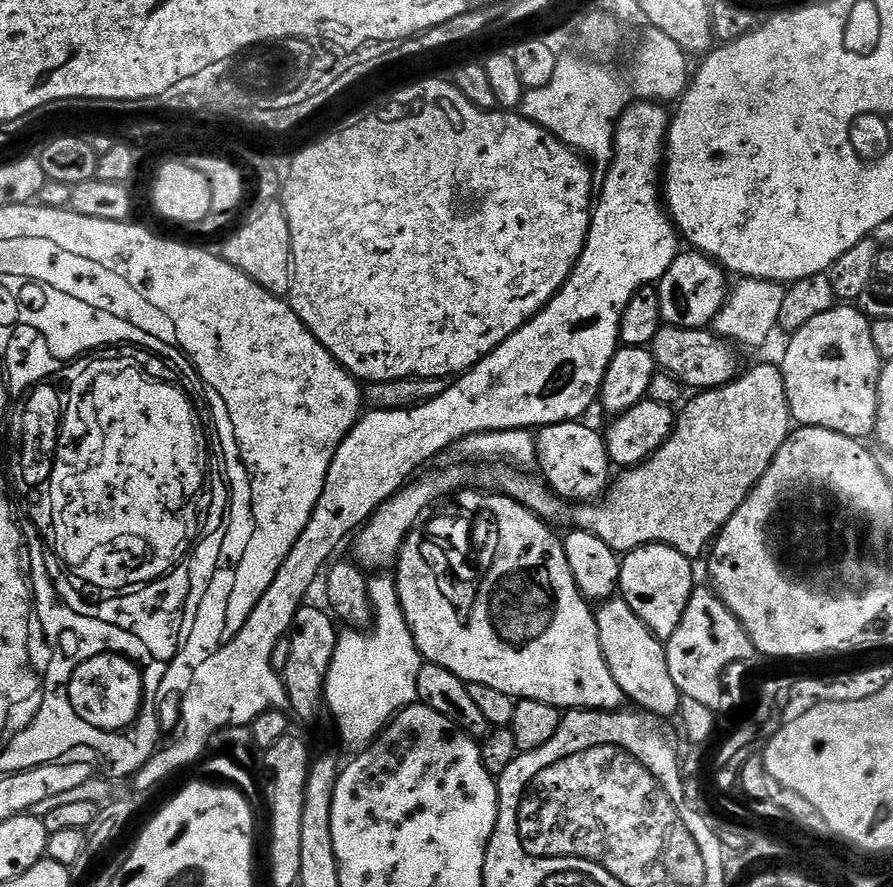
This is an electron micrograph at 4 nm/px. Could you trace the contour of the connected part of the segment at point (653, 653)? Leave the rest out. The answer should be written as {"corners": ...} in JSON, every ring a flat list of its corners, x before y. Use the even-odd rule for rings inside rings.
{"corners":[[622,599,603,601,595,613,606,666,610,666,610,674,614,674,614,682,618,682,625,697,633,700,637,709,651,712,653,716,675,717,679,713,682,697,678,686,674,686,674,678,670,678,665,641,658,639,646,622,642,622,642,618,638,618,638,614,634,614,634,610,630,610]]}

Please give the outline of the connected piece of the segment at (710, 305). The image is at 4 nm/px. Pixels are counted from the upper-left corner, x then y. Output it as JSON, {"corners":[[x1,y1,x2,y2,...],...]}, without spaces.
{"corners":[[695,250,681,251,670,270,658,281,664,324,673,328,707,329,728,298,730,283,727,279,724,269,712,257]]}

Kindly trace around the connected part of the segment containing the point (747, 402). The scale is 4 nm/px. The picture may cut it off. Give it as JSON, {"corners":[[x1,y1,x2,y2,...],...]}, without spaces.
{"corners":[[760,364,757,368,752,368,743,374,731,380,729,384,723,384,721,388,710,388,700,390,695,393,696,396,688,405,683,405,684,413,681,411,676,417,676,427,673,428,670,438,661,446,657,452,649,456,647,460,636,465,634,468,621,471,611,481,610,487,605,491,603,497,595,503,580,502,568,512,568,520,572,523,573,529,581,532,593,532,598,538,602,538,602,542,606,542,606,546,613,548,618,554,633,552,636,548,640,548,644,544,665,544,674,550,678,550,684,556,696,558,700,551,707,549,709,545,715,541,716,536,726,526,726,522,730,522,730,514,734,514,734,510,738,510,738,506,742,506,742,502,752,492,752,488,762,478,762,474,766,474,766,470,770,466,770,462,774,458,774,454,778,454,778,450,782,450,782,442,786,442,789,432,793,431,794,421,792,411,788,405,786,398,786,386,784,385,784,376,781,374,779,367,773,364]]}

